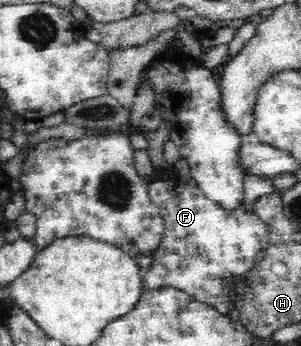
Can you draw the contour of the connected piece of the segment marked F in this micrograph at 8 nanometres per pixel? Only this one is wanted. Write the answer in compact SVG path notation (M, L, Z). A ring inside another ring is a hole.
M172 164L164 170L153 167L152 174L146 175L143 181L150 201L162 213L164 230L153 250L152 264L140 269L142 288L174 283L197 301L208 302L222 313L234 310L234 276L252 270L265 258L269 244L268 228L255 206L248 208L243 196L238 206L223 208L200 189L194 177L182 177Z

